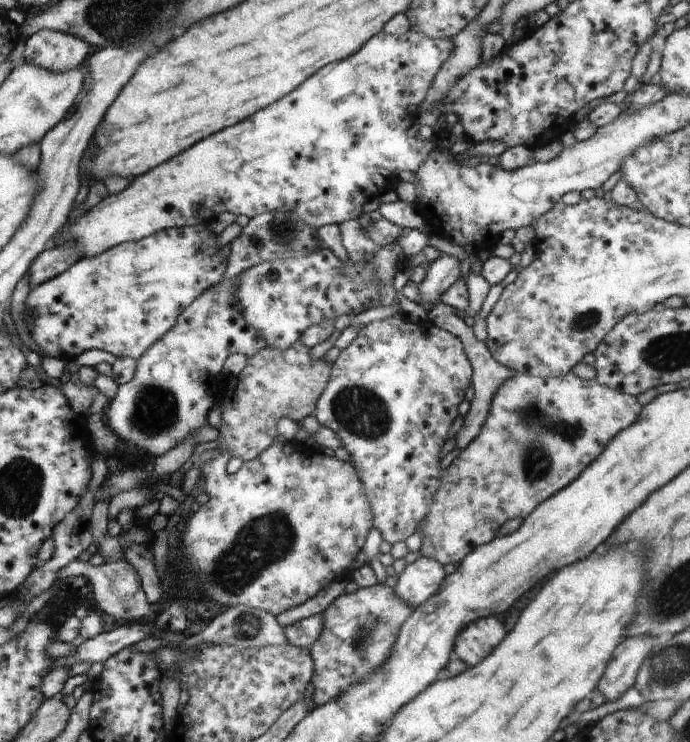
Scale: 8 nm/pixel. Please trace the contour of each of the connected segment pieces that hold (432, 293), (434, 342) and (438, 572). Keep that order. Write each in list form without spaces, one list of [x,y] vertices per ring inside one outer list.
[[[439,256],[427,267],[425,278],[418,284],[421,296],[420,306],[431,304],[440,298],[443,292],[456,282],[460,272],[461,260],[451,256]]]
[[[398,311],[386,319],[374,320],[362,327],[356,338],[347,348],[340,351],[338,358],[330,366],[330,378],[324,392],[316,402],[314,418],[316,418],[320,426],[333,430],[340,438],[344,450],[347,450],[348,454],[350,454],[350,462],[358,473],[360,482],[362,482],[364,490],[366,490],[366,496],[370,500],[373,524],[380,530],[383,540],[390,542],[392,545],[395,542],[406,540],[408,536],[412,536],[418,529],[418,524],[428,512],[434,492],[440,486],[440,474],[443,471],[440,468],[440,450],[442,450],[443,444],[448,439],[451,423],[459,416],[458,406],[465,400],[464,396],[466,396],[467,387],[471,385],[472,374],[472,365],[466,356],[462,341],[458,340],[457,336],[450,334],[447,330],[438,328],[429,319],[412,322],[412,320],[408,320],[406,314],[402,311]]]
[[[420,556],[403,568],[393,590],[398,598],[417,607],[438,592],[444,578],[442,564],[436,559]]]

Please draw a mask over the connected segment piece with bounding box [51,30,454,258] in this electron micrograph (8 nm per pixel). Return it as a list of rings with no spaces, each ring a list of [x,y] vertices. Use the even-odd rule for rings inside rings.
[[[384,31],[380,34],[376,34],[372,40],[368,40],[366,44],[362,45],[362,48],[358,49],[358,52],[350,55],[350,58],[342,60],[342,62],[336,62],[336,64],[328,64],[324,66],[322,70],[318,70],[316,74],[312,74],[306,82],[302,82],[294,92],[290,92],[288,96],[284,96],[282,100],[274,102],[272,106],[256,112],[254,116],[250,116],[248,120],[232,126],[232,128],[226,128],[218,134],[213,134],[200,140],[196,144],[186,148],[184,152],[176,154],[168,160],[145,172],[142,176],[137,176],[135,179],[131,179],[128,187],[117,194],[109,194],[107,198],[101,200],[97,205],[93,206],[90,210],[86,211],[82,216],[79,216],[74,222],[70,222],[65,225],[61,232],[57,233],[51,240],[54,242],[54,246],[60,248],[60,246],[70,246],[70,248],[76,248],[78,254],[81,257],[93,257],[101,255],[113,246],[132,241],[136,242],[150,236],[150,234],[156,234],[162,230],[168,230],[169,228],[182,228],[183,226],[190,227],[191,225],[205,225],[210,222],[216,215],[223,212],[229,212],[240,216],[244,214],[248,218],[254,218],[259,214],[265,212],[285,212],[293,215],[293,217],[302,222],[306,222],[310,228],[318,229],[326,224],[342,224],[346,221],[357,220],[361,215],[362,206],[373,197],[380,196],[390,187],[396,186],[400,182],[400,172],[418,172],[418,168],[426,162],[428,154],[434,150],[435,145],[431,140],[422,140],[417,136],[408,136],[408,129],[416,122],[417,115],[419,114],[419,108],[428,94],[428,88],[432,86],[434,77],[438,74],[440,68],[446,63],[446,60],[452,56],[454,50],[453,39],[441,38],[435,39],[424,34],[408,31],[400,35],[385,34]]]

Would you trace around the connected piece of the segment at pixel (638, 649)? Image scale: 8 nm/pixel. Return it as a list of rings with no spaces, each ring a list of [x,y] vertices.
[[[638,636],[618,644],[612,660],[606,664],[604,674],[596,686],[596,690],[605,697],[607,702],[622,698],[634,685],[640,664],[646,660],[650,652],[657,649],[660,641],[650,636]]]

